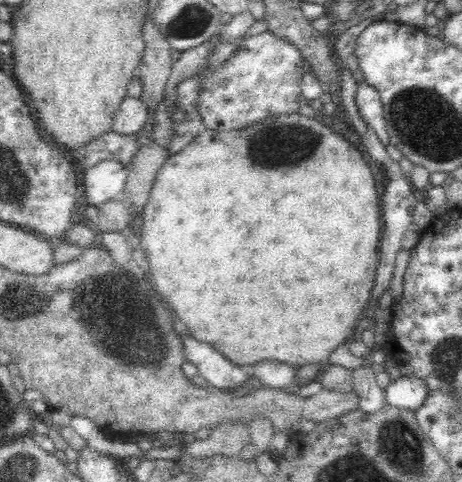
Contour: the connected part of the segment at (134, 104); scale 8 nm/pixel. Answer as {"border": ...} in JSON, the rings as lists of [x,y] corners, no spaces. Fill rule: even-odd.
{"border":[[[128,96],[119,105],[118,110],[114,114],[111,130],[124,136],[136,134],[149,117],[148,109],[140,101],[140,98]]]}

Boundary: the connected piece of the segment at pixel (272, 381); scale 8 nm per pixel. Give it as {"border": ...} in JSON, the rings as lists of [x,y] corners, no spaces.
{"border":[[[276,360],[256,362],[249,368],[252,376],[257,378],[262,386],[289,391],[294,391],[299,386],[295,380],[295,370],[296,368]]]}

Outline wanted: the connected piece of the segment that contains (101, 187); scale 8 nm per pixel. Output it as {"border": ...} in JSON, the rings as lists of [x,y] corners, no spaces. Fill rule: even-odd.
{"border":[[[116,159],[101,160],[98,164],[86,168],[84,173],[86,180],[83,181],[83,186],[87,206],[96,207],[103,202],[120,198],[129,175],[122,161]]]}

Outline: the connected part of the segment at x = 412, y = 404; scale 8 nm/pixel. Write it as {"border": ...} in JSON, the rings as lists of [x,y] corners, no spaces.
{"border":[[[401,376],[385,388],[385,402],[392,407],[415,411],[426,400],[428,387],[416,376]]]}

